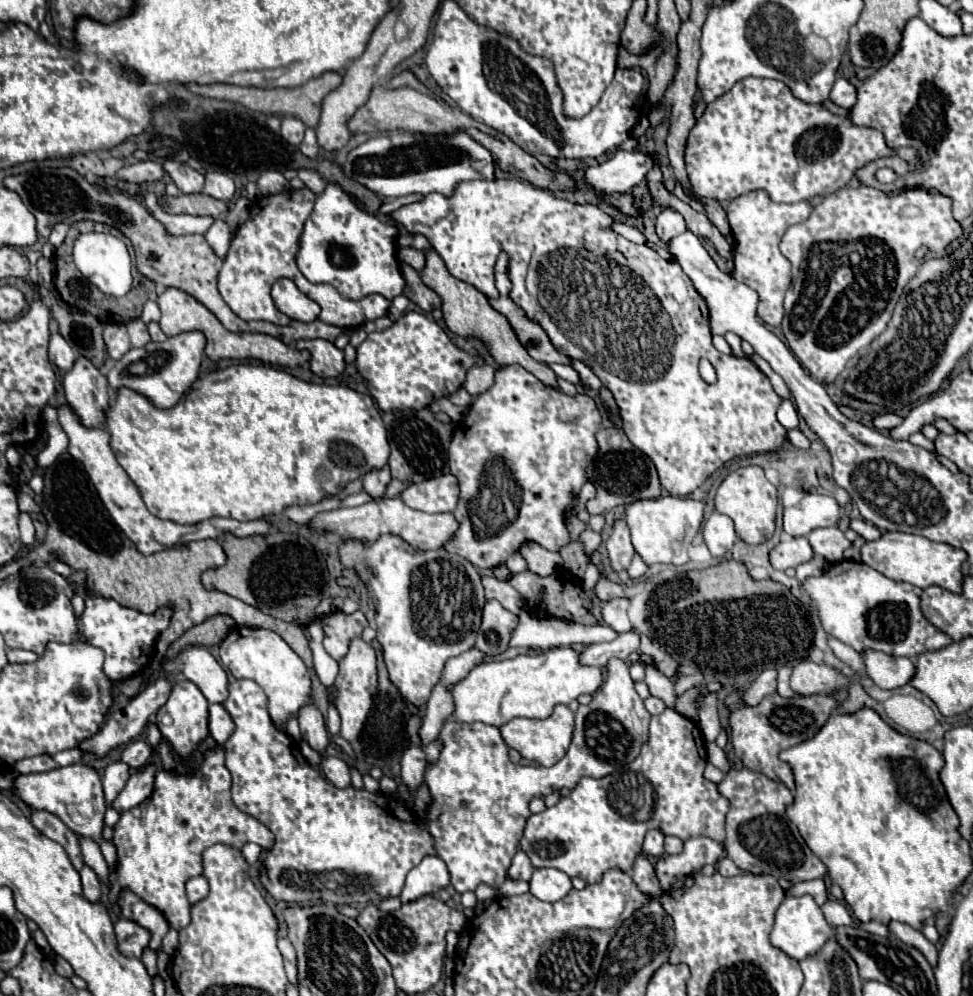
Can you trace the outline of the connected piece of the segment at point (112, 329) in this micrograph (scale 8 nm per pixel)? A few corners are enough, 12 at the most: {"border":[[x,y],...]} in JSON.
{"border":[[108,324],[104,342],[112,360],[132,348],[124,324]]}

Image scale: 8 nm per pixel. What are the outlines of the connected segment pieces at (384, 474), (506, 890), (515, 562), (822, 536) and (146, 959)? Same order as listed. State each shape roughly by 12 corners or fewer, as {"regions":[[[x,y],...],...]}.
{"regions":[[[372,468],[362,478],[374,500],[384,496],[390,468]],[[506,880],[498,896],[520,896],[528,892],[528,882]],[[519,552],[510,556],[506,565],[514,573],[527,569]],[[816,528],[808,542],[818,556],[832,560],[840,546],[838,528]],[[146,948],[142,962],[150,976],[156,976],[156,952]]]}

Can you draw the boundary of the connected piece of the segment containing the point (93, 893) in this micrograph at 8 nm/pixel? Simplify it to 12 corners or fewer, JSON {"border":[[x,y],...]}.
{"border":[[84,864],[80,870],[84,896],[100,900],[102,886],[96,872]]}

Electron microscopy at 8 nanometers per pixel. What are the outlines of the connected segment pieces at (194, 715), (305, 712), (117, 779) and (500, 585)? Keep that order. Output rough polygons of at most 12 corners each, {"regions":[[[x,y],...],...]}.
{"regions":[[[178,678],[156,712],[162,736],[188,756],[208,736],[208,700]],[[316,704],[298,710],[302,738],[324,752],[330,734]],[[122,762],[110,764],[102,786],[106,804],[124,790],[130,774]],[[482,576],[488,600],[498,600],[506,610],[522,610],[520,596],[510,584]]]}

